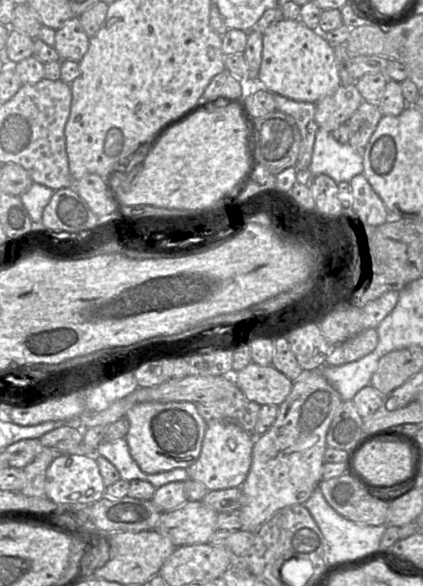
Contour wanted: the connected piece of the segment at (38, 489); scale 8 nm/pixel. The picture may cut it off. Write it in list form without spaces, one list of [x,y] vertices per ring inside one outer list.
[[[45,448],[35,459],[27,464],[23,470],[25,485],[20,492],[26,496],[46,497],[45,476],[52,461],[63,455],[58,449]]]

